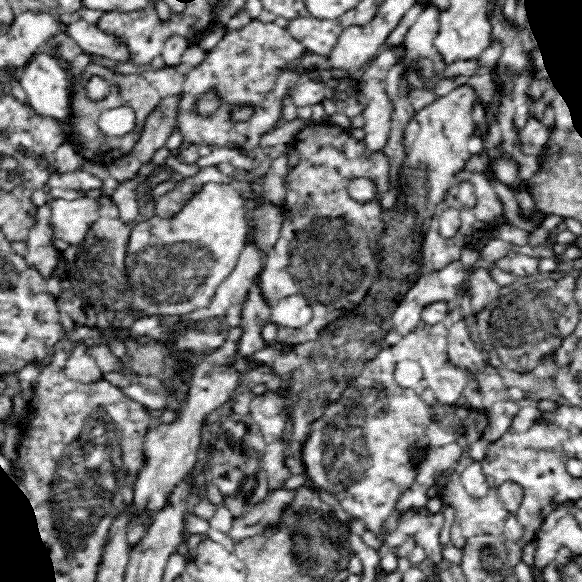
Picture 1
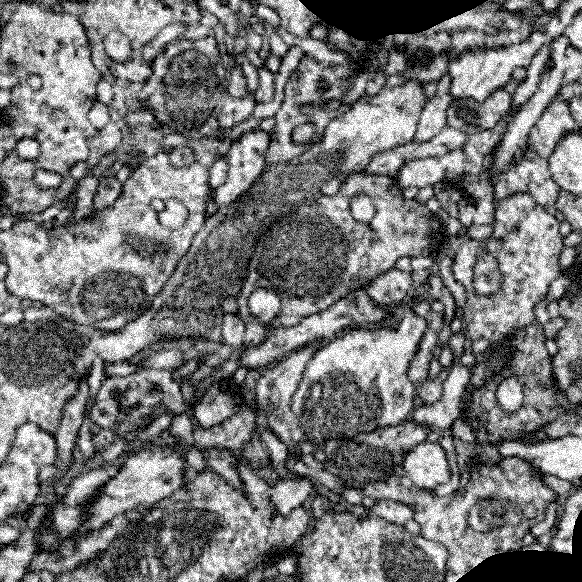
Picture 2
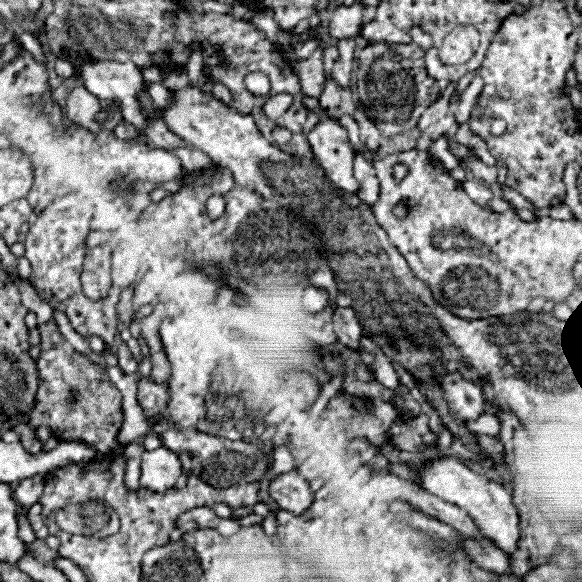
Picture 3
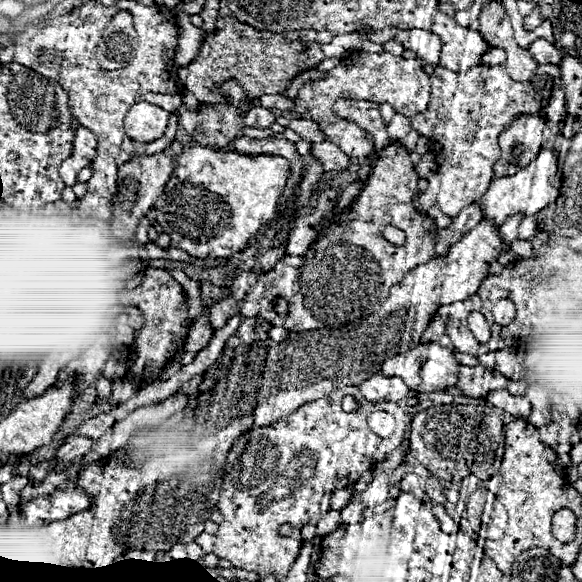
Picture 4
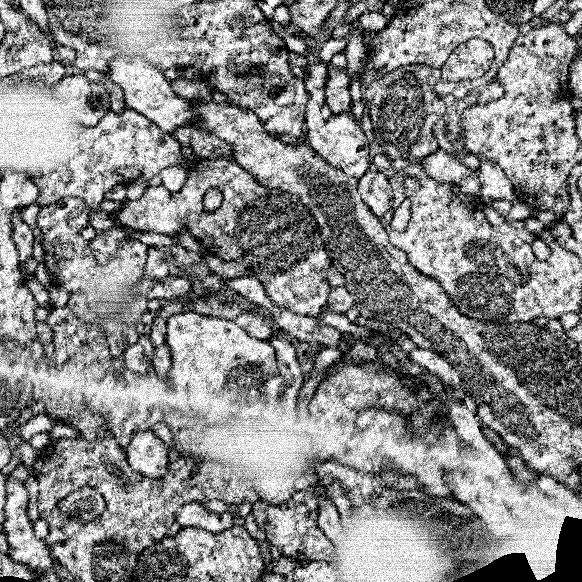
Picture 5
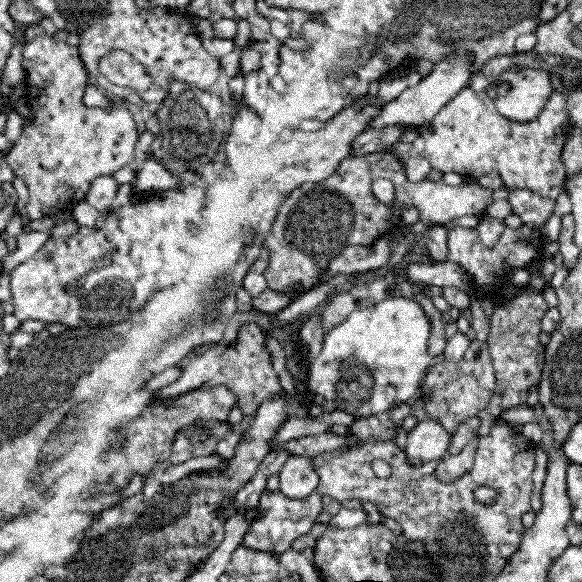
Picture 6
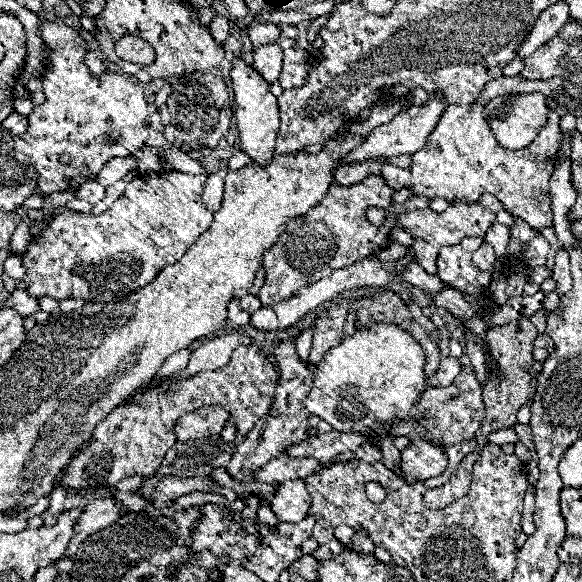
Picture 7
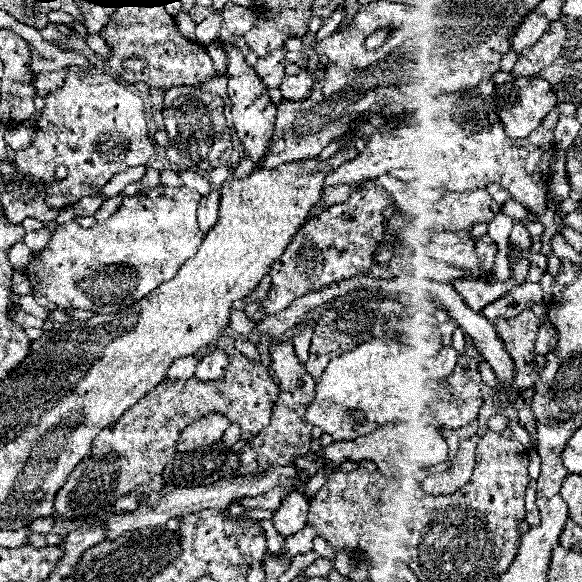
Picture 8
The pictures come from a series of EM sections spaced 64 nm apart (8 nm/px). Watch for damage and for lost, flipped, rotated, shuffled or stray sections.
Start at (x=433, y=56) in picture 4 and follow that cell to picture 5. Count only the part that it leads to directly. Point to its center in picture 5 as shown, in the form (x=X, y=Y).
(x=22, y=235)

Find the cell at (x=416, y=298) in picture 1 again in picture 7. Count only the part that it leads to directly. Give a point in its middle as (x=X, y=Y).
(x=257, y=114)

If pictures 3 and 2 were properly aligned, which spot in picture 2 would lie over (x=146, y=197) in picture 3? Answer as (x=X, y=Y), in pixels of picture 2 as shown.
(x=433, y=201)

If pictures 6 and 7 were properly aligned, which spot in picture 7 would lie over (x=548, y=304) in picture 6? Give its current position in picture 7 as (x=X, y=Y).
(x=540, y=328)

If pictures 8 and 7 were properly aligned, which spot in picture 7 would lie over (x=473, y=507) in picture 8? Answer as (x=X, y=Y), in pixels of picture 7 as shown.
(x=472, y=519)

